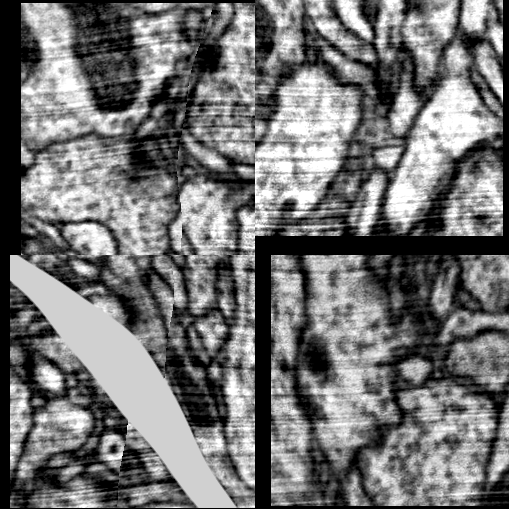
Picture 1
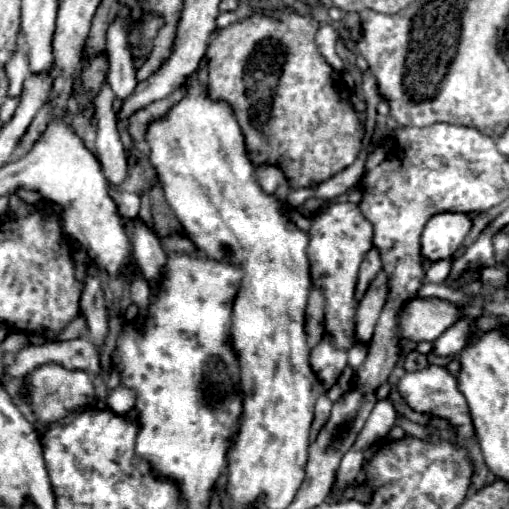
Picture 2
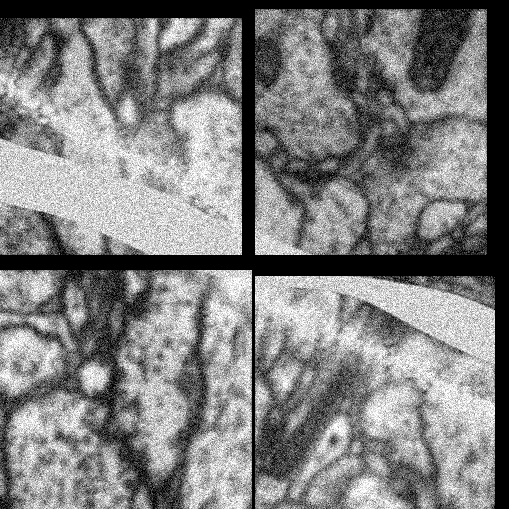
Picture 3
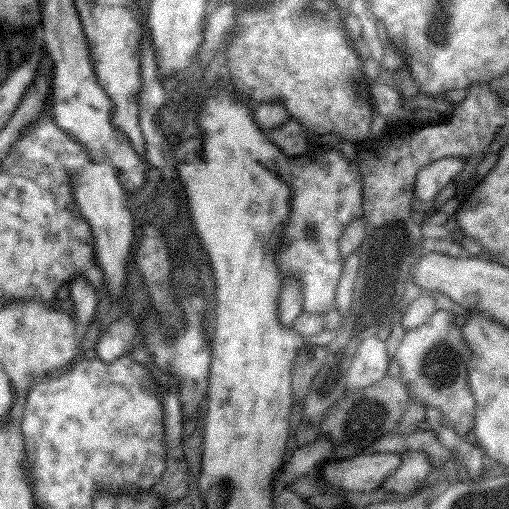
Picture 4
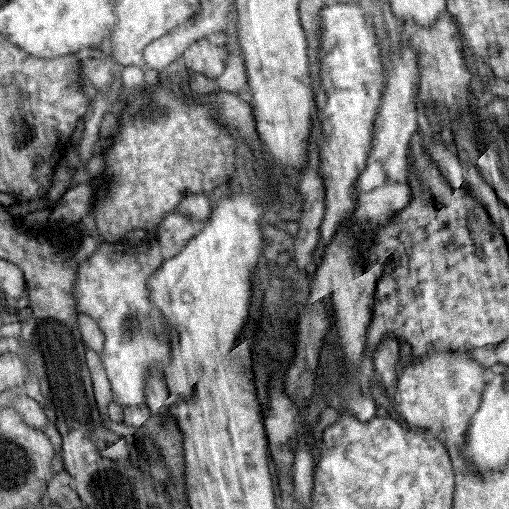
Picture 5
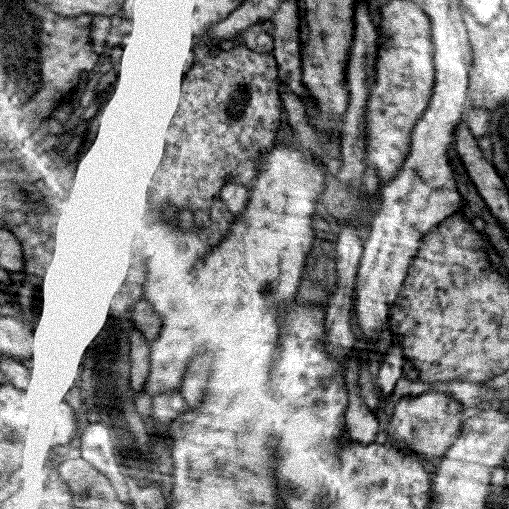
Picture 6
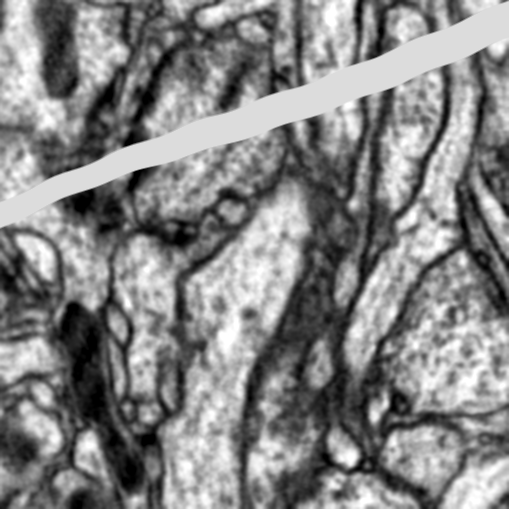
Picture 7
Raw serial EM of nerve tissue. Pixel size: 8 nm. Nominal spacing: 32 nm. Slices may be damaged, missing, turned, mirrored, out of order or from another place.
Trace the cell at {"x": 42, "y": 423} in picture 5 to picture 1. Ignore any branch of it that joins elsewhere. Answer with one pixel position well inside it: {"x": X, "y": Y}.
{"x": 44, "y": 375}

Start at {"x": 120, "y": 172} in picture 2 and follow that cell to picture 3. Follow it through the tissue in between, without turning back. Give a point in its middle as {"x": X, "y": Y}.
{"x": 128, "y": 113}

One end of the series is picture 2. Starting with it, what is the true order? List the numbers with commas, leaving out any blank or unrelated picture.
2, 1, 3, 6, 7, 4, 5

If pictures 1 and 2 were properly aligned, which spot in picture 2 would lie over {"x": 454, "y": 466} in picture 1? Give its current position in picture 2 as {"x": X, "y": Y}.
{"x": 85, "y": 496}

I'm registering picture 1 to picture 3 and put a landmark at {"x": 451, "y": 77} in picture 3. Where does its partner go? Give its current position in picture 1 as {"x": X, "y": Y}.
{"x": 90, "y": 98}

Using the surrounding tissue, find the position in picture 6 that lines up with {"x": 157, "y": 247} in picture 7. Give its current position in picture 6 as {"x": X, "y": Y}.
{"x": 172, "y": 236}

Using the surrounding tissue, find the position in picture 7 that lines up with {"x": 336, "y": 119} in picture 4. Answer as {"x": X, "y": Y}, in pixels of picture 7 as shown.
{"x": 168, "y": 206}

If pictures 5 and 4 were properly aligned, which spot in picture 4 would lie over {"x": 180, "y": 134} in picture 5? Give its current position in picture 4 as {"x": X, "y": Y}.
{"x": 280, "y": 41}

